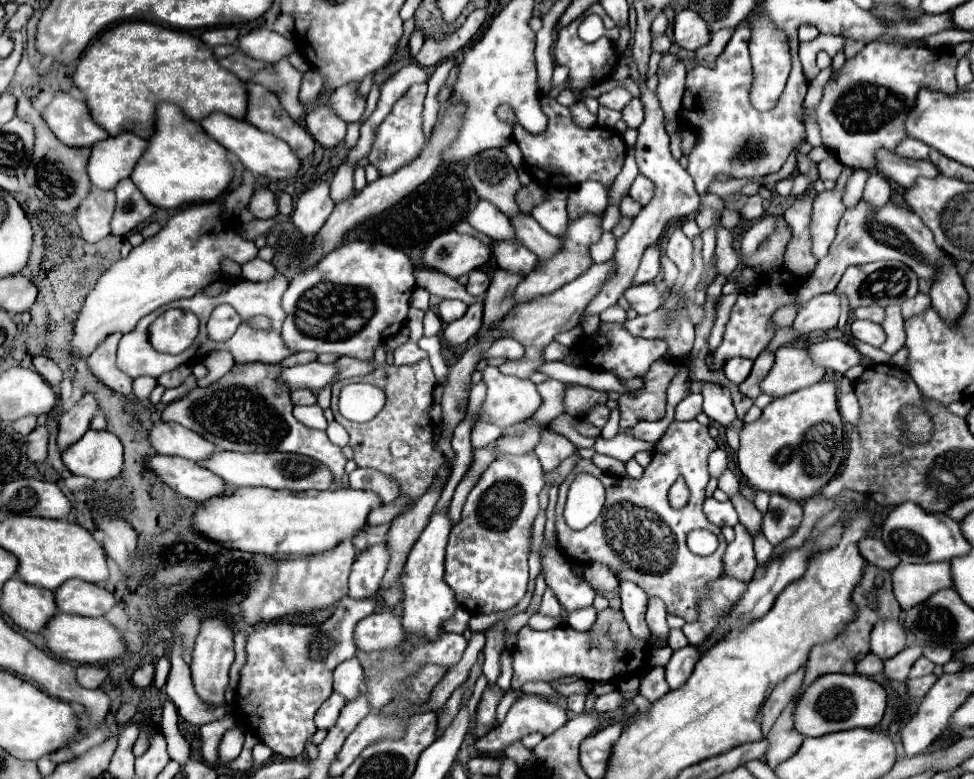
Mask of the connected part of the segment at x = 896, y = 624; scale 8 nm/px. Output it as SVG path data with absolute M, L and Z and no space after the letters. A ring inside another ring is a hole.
M878 619L872 629L870 651L880 659L894 657L906 647L906 631L898 619Z

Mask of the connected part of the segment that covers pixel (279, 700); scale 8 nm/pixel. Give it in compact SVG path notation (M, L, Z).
M342 597L340 603L338 603L338 607L336 607L336 611L332 613L332 617L328 617L328 619L326 619L324 623L320 623L320 625L294 625L294 623L286 623L286 621L272 621L272 623L264 623L260 629L252 631L252 633L248 635L248 641L246 641L246 663L244 663L242 669L240 669L240 683L238 683L238 691L236 691L234 719L236 719L242 727L246 727L246 729L250 729L254 735L258 735L258 739L260 739L264 745L268 745L275 754L283 758L296 759L296 757L304 751L304 745L306 745L308 737L316 733L314 713L316 713L318 707L332 695L332 671L334 671L334 667L340 665L340 661L352 659L352 657L356 655L356 647L354 647L354 641L352 641L356 623L358 623L360 619L364 619L366 615L374 613L376 601L378 601L378 597L376 597L374 601L352 601L350 597Z

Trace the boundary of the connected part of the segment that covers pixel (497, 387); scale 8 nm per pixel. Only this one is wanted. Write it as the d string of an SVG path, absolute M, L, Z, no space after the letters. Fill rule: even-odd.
M484 367L482 369L482 381L486 383L486 399L480 405L478 413L476 413L476 423L492 423L498 427L510 427L522 419L528 419L528 415L536 413L536 409L540 407L542 399L536 391L536 385L532 381L526 379L518 379L512 375L502 375L498 371L498 367Z

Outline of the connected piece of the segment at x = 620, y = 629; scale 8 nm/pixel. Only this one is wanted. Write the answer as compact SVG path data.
M612 607L600 611L592 629L584 633L570 625L558 625L550 631L536 631L526 625L518 631L518 645L512 651L512 689L518 691L528 681L552 681L570 675L596 683L638 673L644 665L646 647L648 643L632 637L622 611Z

